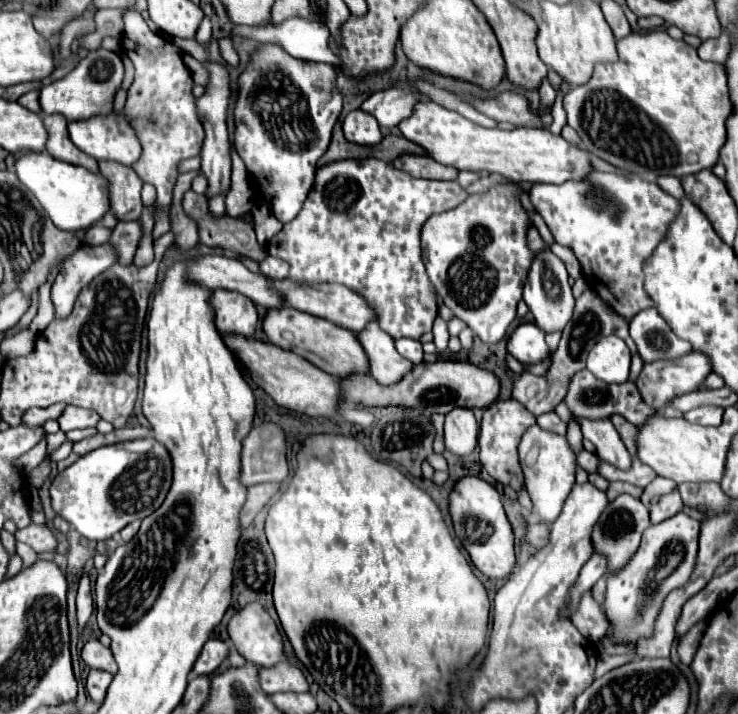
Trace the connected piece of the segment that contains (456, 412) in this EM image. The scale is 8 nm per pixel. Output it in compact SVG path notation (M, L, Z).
M453 408L445 414L445 448L453 454L469 454L477 446L477 420L467 408Z

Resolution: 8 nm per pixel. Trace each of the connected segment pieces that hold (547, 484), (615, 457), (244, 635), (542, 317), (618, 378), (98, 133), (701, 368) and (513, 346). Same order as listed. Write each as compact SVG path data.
M535 424L521 438L519 464L525 470L525 490L533 502L533 514L539 522L551 524L561 514L563 502L575 484L575 454L571 452L565 436L557 436Z
M581 420L581 430L587 440L591 440L597 448L597 456L603 462L613 464L615 468L629 470L631 468L631 454L625 448L621 436L617 434L611 420Z
M257 602L247 604L227 624L229 638L237 652L263 668L275 666L285 660L283 638L273 618Z
M545 250L543 254L535 256L529 276L527 276L525 290L523 290L523 300L527 302L527 306L535 318L535 324L545 334L561 332L565 328L565 324L571 320L573 308L575 308L575 298L571 294L571 286L567 282L567 270L565 270L563 262L551 250Z
M617 336L601 338L587 358L587 368L599 380L607 384L621 384L627 382L631 364L631 352L627 344Z
M111 112L109 116L91 116L89 120L69 122L69 136L73 144L95 160L115 160L125 166L131 166L139 158L139 140L123 114Z
M691 352L689 356L685 356L681 360L645 364L637 378L637 388L639 388L639 394L645 400L645 404L649 404L653 410L663 410L673 398L695 392L703 384L703 380L707 378L709 372L711 372L709 360L705 356L701 356L699 352Z
M523 322L511 332L507 340L507 352L523 364L541 362L549 354L545 334L531 322Z

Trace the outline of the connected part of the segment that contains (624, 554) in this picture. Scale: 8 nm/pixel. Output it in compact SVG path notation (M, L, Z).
M621 494L617 496L613 502L609 502L609 506L605 508L605 512L601 514L601 520L597 522L597 526L593 528L593 550L599 554L605 554L609 558L609 570L607 574L593 586L593 598L601 604L603 602L603 594L605 594L605 578L609 576L609 572L615 572L619 568L623 568L633 552L637 550L639 542L641 542L641 534L649 528L649 510L641 504L641 500L629 496L629 494Z

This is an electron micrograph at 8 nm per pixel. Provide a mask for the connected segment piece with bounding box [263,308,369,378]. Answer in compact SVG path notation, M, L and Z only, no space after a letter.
M269 308L263 318L263 332L269 342L281 346L283 350L297 352L301 358L309 360L317 368L329 372L331 376L345 378L353 372L367 372L369 362L365 356L365 350L361 348L357 336L351 330L345 330L329 320L299 312L295 308Z

